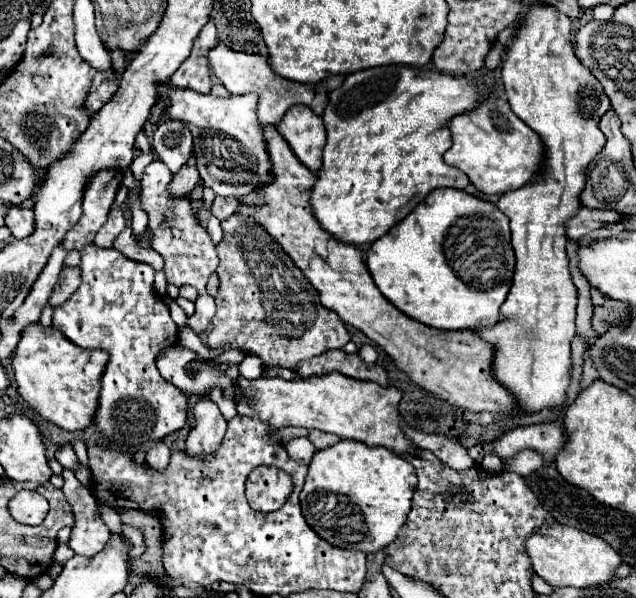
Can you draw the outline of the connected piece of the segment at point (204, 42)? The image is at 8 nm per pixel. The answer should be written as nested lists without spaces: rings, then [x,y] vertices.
[[[209,21],[201,29],[201,33],[197,35],[195,45],[193,45],[187,61],[171,77],[173,85],[195,89],[199,93],[209,93],[213,83],[211,83],[211,69],[209,69],[209,61],[207,61],[207,51],[215,45],[215,41],[217,41],[217,31],[215,31],[213,21]]]

